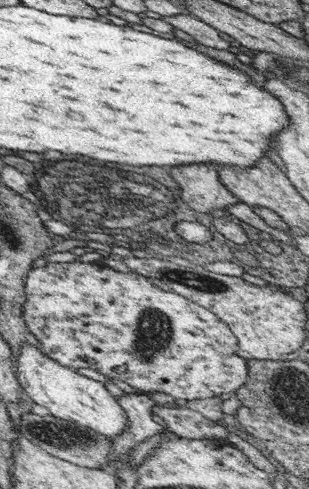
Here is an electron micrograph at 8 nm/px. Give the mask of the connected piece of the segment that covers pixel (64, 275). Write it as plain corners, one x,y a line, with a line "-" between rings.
73,261
68,263
48,262
44,267
34,268
28,272
25,280
26,303
23,307
23,319
26,321
30,332
40,342
40,349
45,355
48,355
54,362
58,362
69,368
78,369
79,367
90,368
110,379
117,379
132,386
139,393
160,392
172,395
177,400
198,400
219,397
222,394
230,394
236,392
248,380
247,360
237,355
239,347
237,338
232,334
228,325
220,320
214,312
174,293
173,291
164,291
160,287
156,287
150,283
146,277
138,275
136,272
123,273
116,271
106,265
98,265
96,263
83,263

